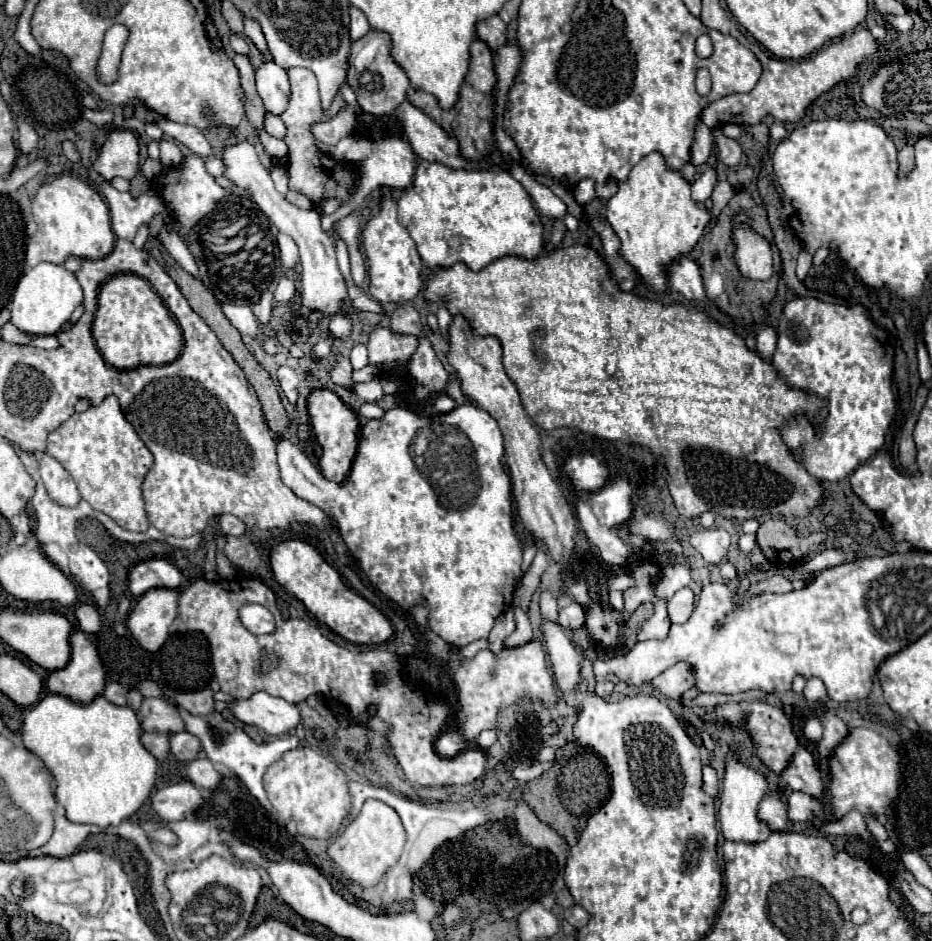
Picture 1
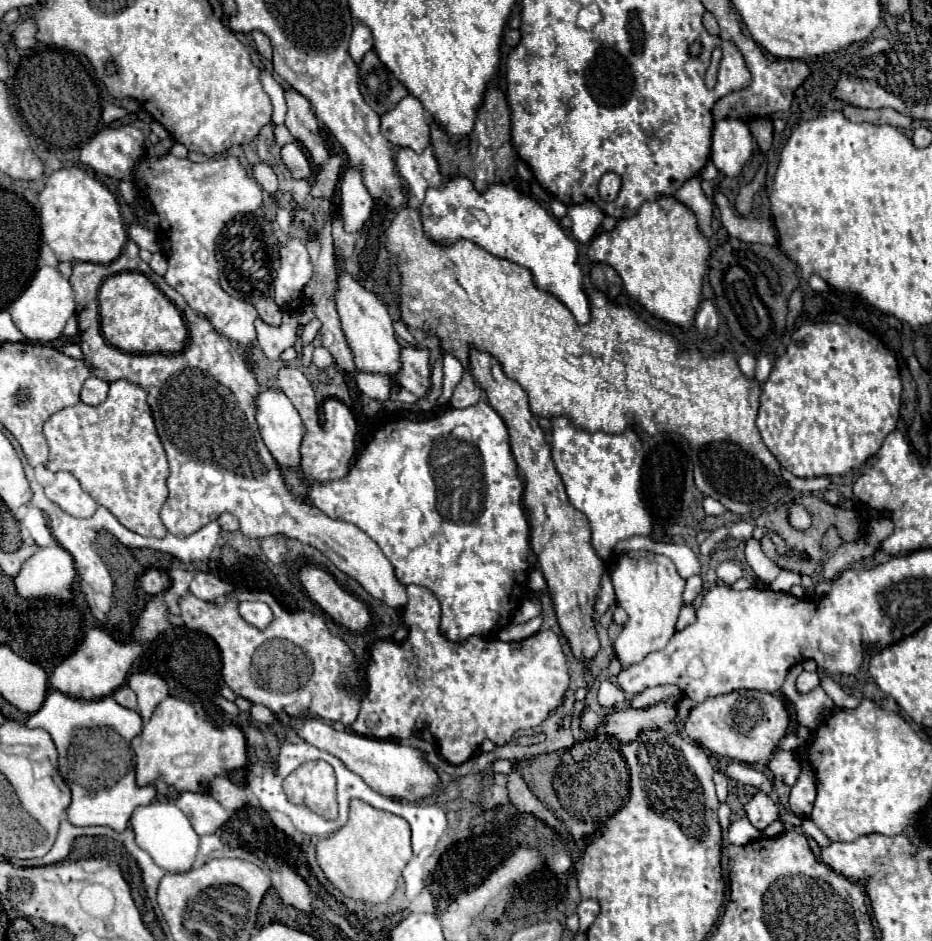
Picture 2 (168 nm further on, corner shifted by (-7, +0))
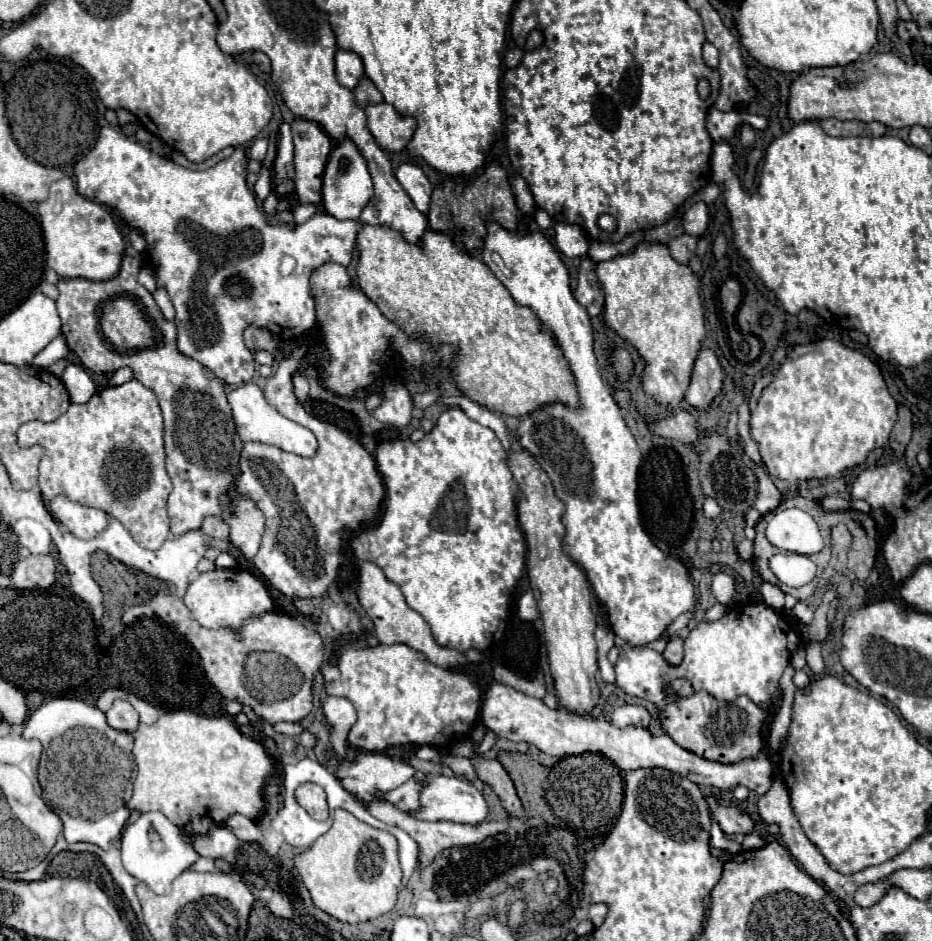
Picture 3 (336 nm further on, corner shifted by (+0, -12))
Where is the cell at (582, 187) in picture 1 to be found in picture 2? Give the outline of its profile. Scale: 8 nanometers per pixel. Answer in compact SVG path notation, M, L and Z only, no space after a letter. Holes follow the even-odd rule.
M592 201L582 205L570 205L568 217L572 221L572 235L580 243L588 243L600 229L600 223L604 219L604 213L600 207Z

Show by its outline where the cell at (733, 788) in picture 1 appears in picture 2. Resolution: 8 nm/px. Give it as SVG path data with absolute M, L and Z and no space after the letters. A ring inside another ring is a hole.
M746 817L740 819L740 821L734 821L728 829L728 841L732 845L746 845L752 839L758 839L758 837L760 837L760 831L756 827L752 827Z

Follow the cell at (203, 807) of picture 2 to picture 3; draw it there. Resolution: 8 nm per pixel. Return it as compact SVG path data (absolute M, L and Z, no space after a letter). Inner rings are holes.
M217 825L211 827L209 833L201 833L201 835L193 835L191 837L193 849L203 855L203 857L231 857L233 853L237 853L239 849L239 841L237 837L225 827L225 825Z

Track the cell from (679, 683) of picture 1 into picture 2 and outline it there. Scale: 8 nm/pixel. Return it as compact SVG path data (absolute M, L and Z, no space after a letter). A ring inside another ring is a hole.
M664 685L664 687L648 687L646 691L642 691L640 695L632 697L630 699L630 707L632 709L644 709L648 705L654 705L658 703L660 699L666 699L668 695L676 695L680 693L678 687L672 687L672 685Z

